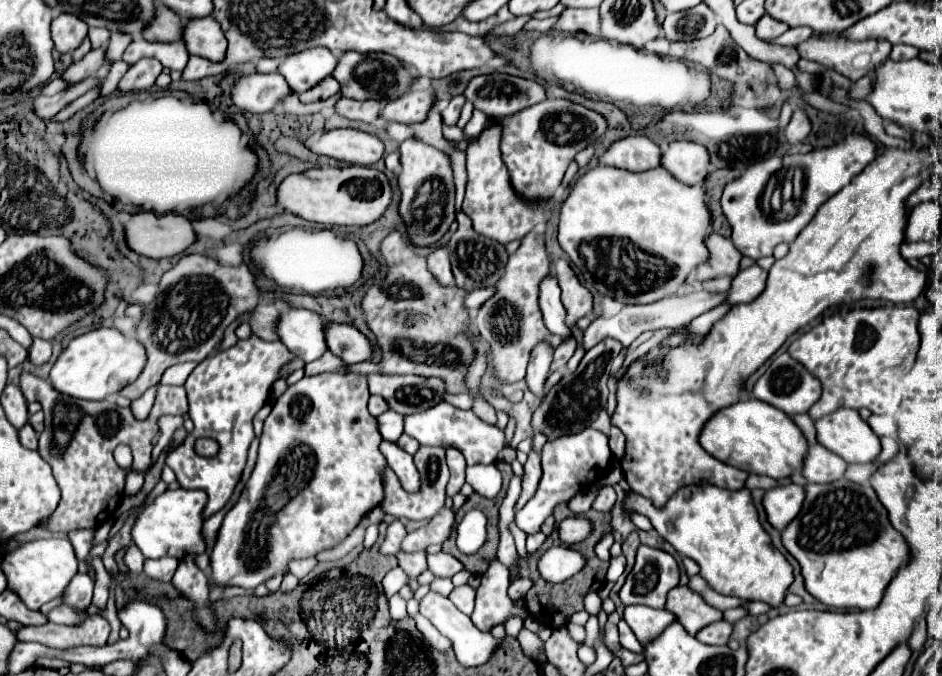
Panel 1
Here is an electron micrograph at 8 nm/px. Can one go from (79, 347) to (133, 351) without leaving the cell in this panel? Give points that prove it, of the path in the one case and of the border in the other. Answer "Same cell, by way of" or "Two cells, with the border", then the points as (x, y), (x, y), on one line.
Same cell, by way of (106, 351)

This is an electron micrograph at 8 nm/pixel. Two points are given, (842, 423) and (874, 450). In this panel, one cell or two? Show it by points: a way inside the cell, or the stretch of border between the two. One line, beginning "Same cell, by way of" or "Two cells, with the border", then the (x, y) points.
Same cell, by way of (853, 434)

